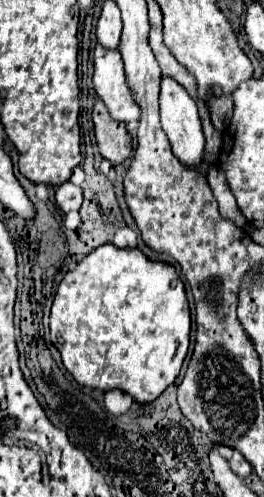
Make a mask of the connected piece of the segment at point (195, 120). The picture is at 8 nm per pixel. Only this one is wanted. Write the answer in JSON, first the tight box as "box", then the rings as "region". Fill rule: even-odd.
{"box":[160,76,204,166],"region":[[[162,76],[162,90],[160,90],[160,118],[162,118],[162,130],[166,132],[174,154],[178,156],[180,162],[188,166],[196,166],[204,158],[204,134],[200,126],[200,116],[198,116],[198,106],[196,100],[190,98],[184,86],[180,86],[174,78]]]}

